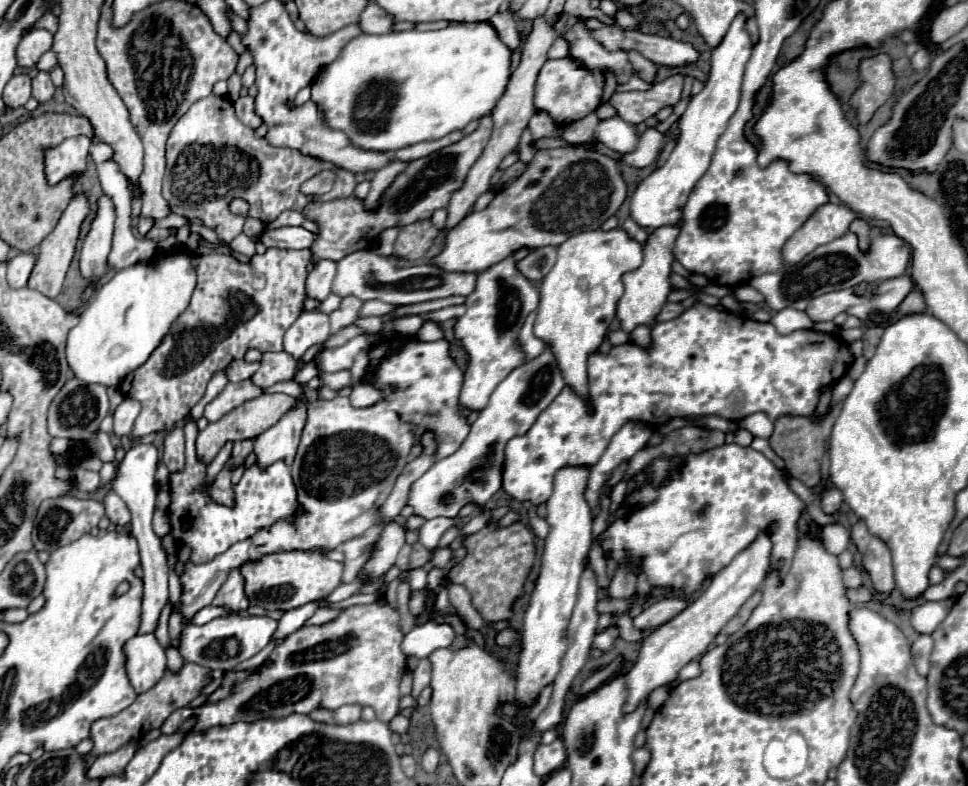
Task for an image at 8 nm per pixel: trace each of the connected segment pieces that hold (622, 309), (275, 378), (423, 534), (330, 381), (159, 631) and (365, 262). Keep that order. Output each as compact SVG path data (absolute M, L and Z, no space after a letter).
M682 222L678 224L666 224L656 228L644 242L644 262L632 272L622 274L624 282L624 294L618 302L618 312L616 316L620 318L620 326L624 332L632 332L638 324L654 324L654 316L660 312L662 304L666 302L672 286L670 286L670 274L672 274L672 262L674 262L674 244L676 238L680 236Z
M266 352L258 372L252 376L260 388L270 388L280 380L292 380L298 360L288 352Z
M438 516L432 520L426 520L424 526L420 528L420 544L426 546L428 550L434 550L442 538L442 534L456 524L456 518L446 518L446 516Z
M348 370L334 372L334 374L320 374L320 378L322 378L322 382L324 382L326 386L330 386L332 390L338 390L338 388L350 384L350 372L348 372Z
M166 604L166 608L162 610L162 620L154 632L156 640L162 644L162 648L170 646L170 638L168 638L168 616L170 616L170 604Z
M358 250L338 262L338 276L334 278L332 292L338 296L358 296L362 302L376 298L390 304L418 304L454 294L468 296L476 290L476 278L474 272L446 272L436 266L408 266L398 270L392 258L384 258L374 250Z

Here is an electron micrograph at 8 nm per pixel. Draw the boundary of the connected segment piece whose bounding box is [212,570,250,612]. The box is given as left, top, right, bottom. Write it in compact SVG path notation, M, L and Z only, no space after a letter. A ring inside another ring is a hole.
M232 572L226 580L226 584L220 588L218 596L212 600L212 604L222 604L230 608L232 612L240 612L248 608L248 596L244 592L244 576L238 572Z

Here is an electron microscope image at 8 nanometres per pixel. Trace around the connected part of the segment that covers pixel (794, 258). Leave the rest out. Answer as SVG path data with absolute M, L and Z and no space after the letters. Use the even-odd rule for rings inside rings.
M824 204L820 206L802 228L794 232L794 236L784 244L782 256L788 264L796 264L810 252L814 252L818 246L828 244L836 240L838 236L844 236L848 232L850 222L856 218L854 210L842 204Z

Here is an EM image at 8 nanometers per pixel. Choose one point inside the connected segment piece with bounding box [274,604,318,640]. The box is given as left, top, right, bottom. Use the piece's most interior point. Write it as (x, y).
(293, 619)

